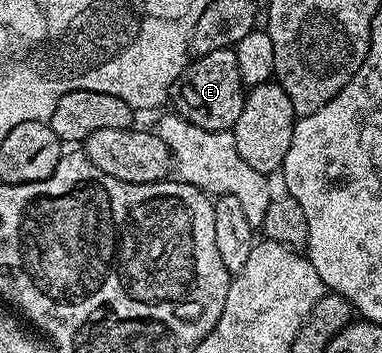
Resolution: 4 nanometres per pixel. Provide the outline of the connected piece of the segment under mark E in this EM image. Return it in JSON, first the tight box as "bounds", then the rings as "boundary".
{"bounds":[173,47,245,131],"boundary":[[[230,47],[192,58],[173,88],[174,110],[185,121],[206,131],[230,131],[235,126],[245,98],[245,84],[237,69],[237,57]]]}

